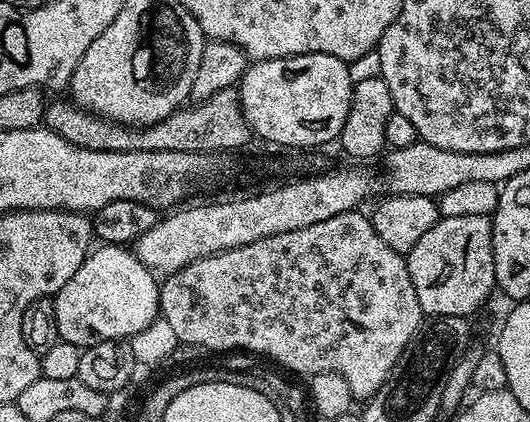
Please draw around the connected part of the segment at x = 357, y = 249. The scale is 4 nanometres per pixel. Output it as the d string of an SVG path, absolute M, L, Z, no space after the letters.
M357 210L346 214L334 214L334 218L326 218L326 222L317 222L315 226L305 226L302 230L290 230L290 234L274 234L270 238L258 238L258 242L250 242L250 246L238 246L234 250L219 252L213 256L202 258L198 262L190 262L182 270L171 273L168 281L160 284L160 316L170 322L174 334L182 343L193 343L207 349L209 353L228 352L231 348L245 348L248 352L257 352L260 356L269 356L281 369L289 368L298 375L311 378L323 372L342 374L346 378L346 386L350 386L353 401L366 402L386 382L390 370L398 362L402 350L414 338L422 323L422 313L418 294L414 294L414 282L410 278L408 261L405 253L390 250L382 238L374 230L371 219Z

